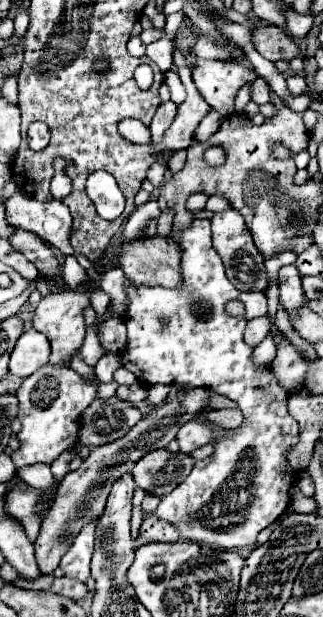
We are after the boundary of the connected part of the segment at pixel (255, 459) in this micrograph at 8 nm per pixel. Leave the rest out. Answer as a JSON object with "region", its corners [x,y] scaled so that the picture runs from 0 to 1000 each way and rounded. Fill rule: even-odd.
{"region":[[[598,355],[598,361],[591,361],[554,384],[542,384],[536,378],[523,378],[523,384],[542,387],[548,397],[560,400],[560,449],[567,449],[567,462],[554,462],[554,468],[505,468],[505,465],[418,462],[418,459],[393,455],[393,449],[387,449],[387,472],[393,472],[393,481],[399,481],[393,504],[387,504],[393,562],[387,562],[381,575],[375,575],[375,588],[381,588],[381,595],[399,598],[430,618],[449,618],[455,624],[505,621],[505,624],[554,624],[560,627],[582,624],[591,627],[647,627],[647,630],[672,634],[678,640],[697,640],[697,643],[709,643],[715,650],[728,650],[728,653],[740,656],[740,663],[752,666],[759,682],[752,682],[746,692],[715,695],[715,699],[690,699],[690,702],[672,705],[659,737],[641,741],[641,744],[628,744],[628,747],[610,747],[610,750],[598,754],[598,763],[585,767],[585,773],[579,773],[560,786],[548,786],[517,806],[498,809],[498,815],[492,815],[492,822],[486,822],[480,831],[486,831],[498,841],[536,848],[536,851],[554,857],[567,877],[604,877],[604,880],[616,880],[616,883],[635,883],[635,887],[653,887],[653,890],[684,890],[684,893],[783,890],[783,880],[796,877],[802,861],[820,857],[820,854],[833,854],[839,848],[851,848],[851,844],[882,831],[882,825],[895,822],[895,815],[901,815],[895,793],[901,793],[901,786],[920,780],[920,767],[907,770],[907,760],[882,754],[882,750],[889,750],[889,734],[907,728],[913,715],[926,715],[926,686],[920,686],[920,682],[895,673],[895,666],[889,666],[889,643],[895,643],[895,637],[889,637],[889,630],[876,630],[876,627],[864,624],[858,611],[839,605],[839,592],[833,592],[833,588],[827,588],[827,592],[789,592],[789,588],[783,588],[783,582],[777,582],[777,579],[783,579],[783,562],[771,562],[771,559],[752,553],[752,536],[759,536],[765,520],[777,520],[777,517],[808,514],[808,511],[827,507],[827,481],[820,481],[814,475],[746,475],[746,472],[734,472],[734,468],[715,462],[715,455],[697,449],[690,423],[684,423],[684,417],[672,413],[672,407],[653,400],[653,361],[647,361],[647,355]],[[715,485],[752,488],[752,494],[759,494],[752,514],[715,514],[715,511],[703,511],[697,494],[703,494]]]}

